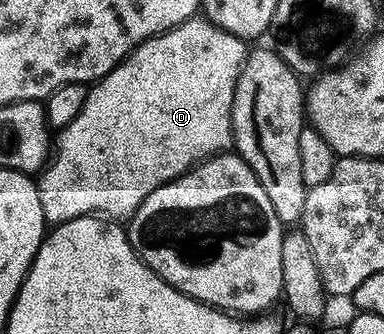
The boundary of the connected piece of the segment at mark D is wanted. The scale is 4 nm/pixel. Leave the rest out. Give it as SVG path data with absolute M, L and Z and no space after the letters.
M205 18L192 19L187 24L181 24L178 28L173 28L170 32L150 40L147 44L140 45L120 67L112 70L112 74L108 74L90 88L90 96L84 102L84 110L80 110L80 118L76 118L76 122L72 122L72 126L61 129L59 136L62 137L58 140L58 153L55 154L54 161L47 166L46 173L37 181L47 225L67 224L73 220L79 220L82 216L96 216L109 218L114 222L128 222L138 213L140 206L144 206L147 198L156 194L156 190L160 190L165 184L171 184L173 180L179 180L184 173L192 171L202 161L225 153L234 143L232 102L242 68L246 65L247 55L247 41L220 30Z

